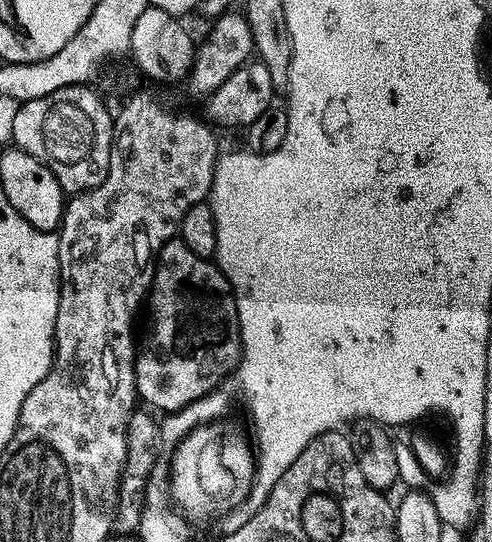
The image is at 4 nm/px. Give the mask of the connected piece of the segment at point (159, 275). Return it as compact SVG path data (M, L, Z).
M181 239L172 241L163 241L162 248L157 250L156 260L154 263L154 278L150 284L148 294L148 309L150 305L150 334L146 337L146 342L141 342L140 348L137 350L134 358L134 378L136 379L136 387L141 404L149 407L151 410L162 413L178 413L181 409L189 410L196 404L201 397L209 397L215 392L214 389L226 376L233 374L239 368L242 359L242 336L238 333L238 312L236 311L236 303L234 302L234 291L230 284L226 282L226 276L222 274L213 260L196 255L192 251L188 251L188 247Z

